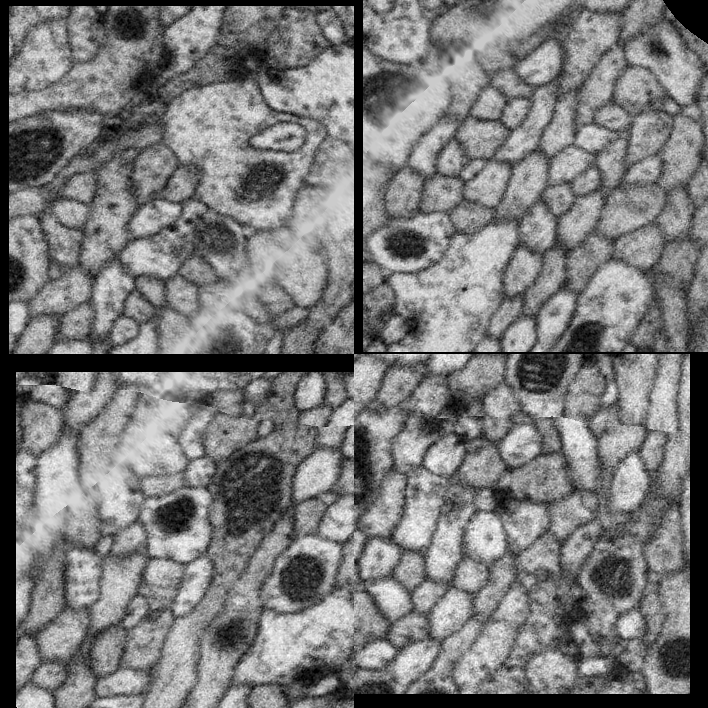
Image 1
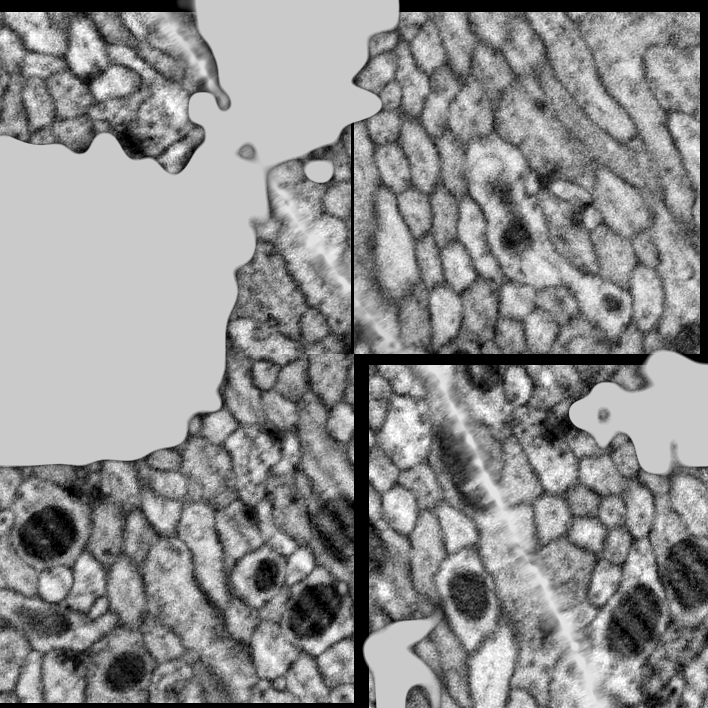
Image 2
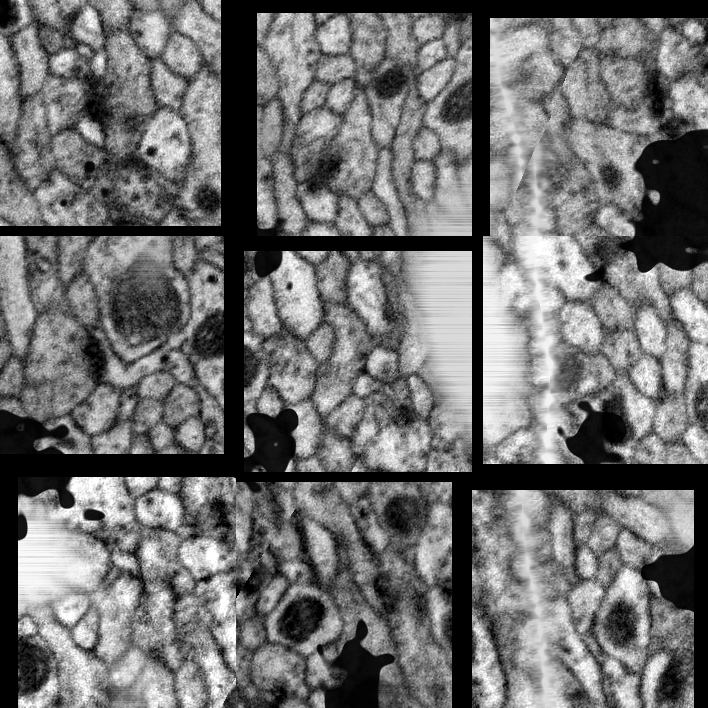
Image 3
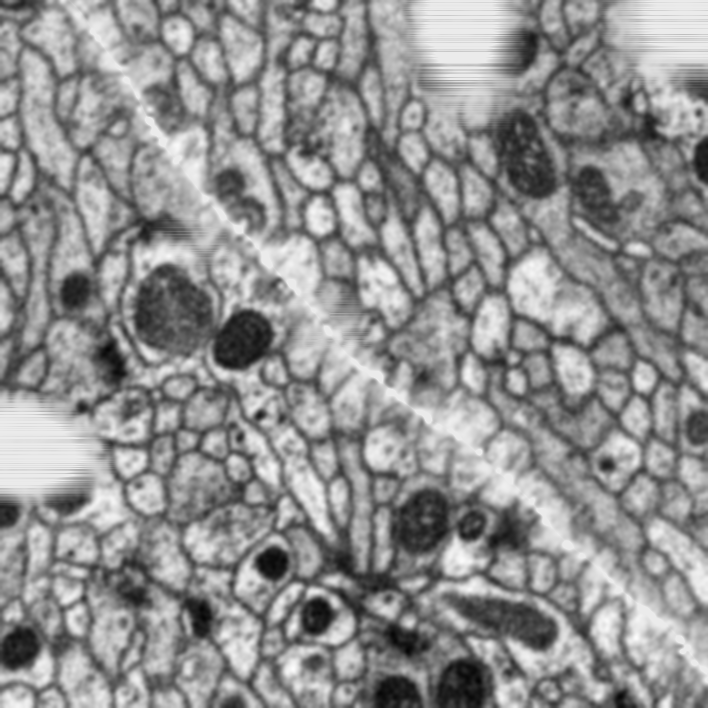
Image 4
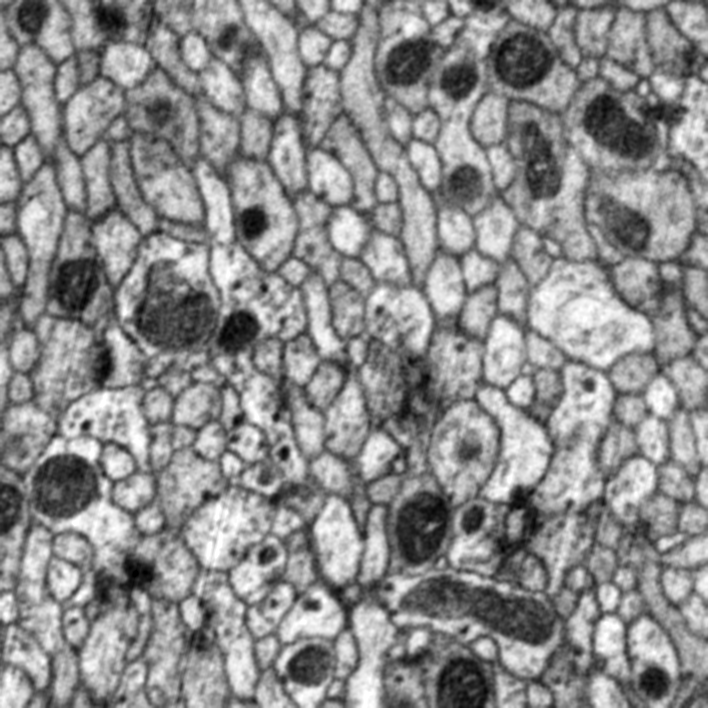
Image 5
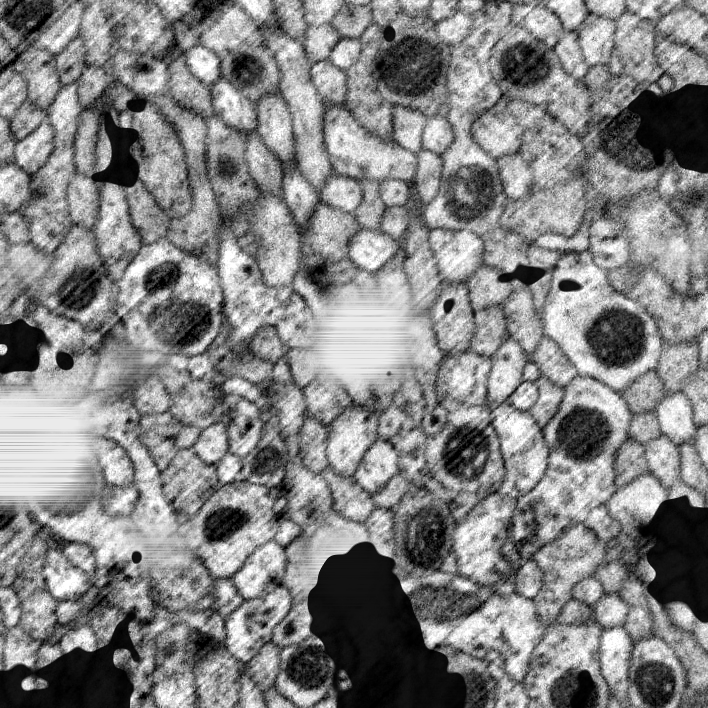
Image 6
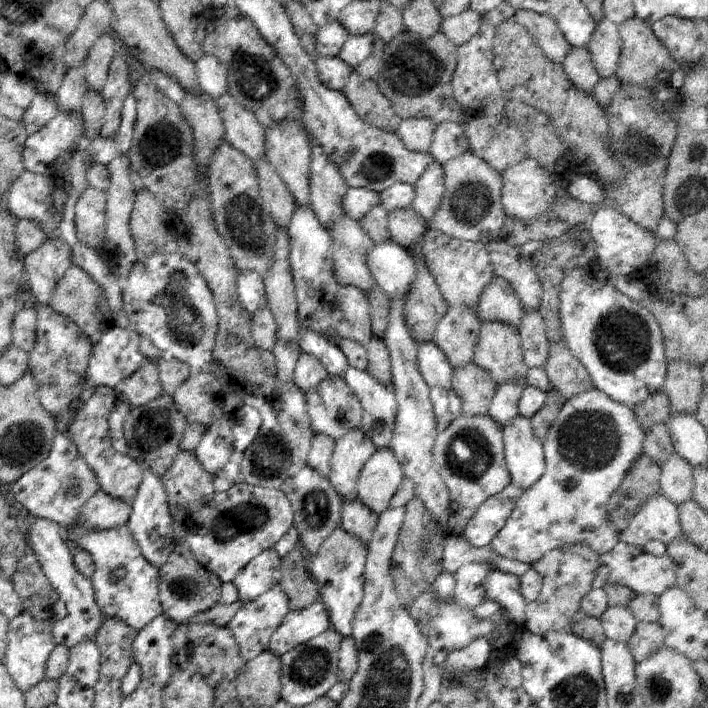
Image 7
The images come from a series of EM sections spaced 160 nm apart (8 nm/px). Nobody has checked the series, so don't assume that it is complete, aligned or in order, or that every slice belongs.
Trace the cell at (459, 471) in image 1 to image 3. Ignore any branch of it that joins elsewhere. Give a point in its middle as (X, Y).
(568, 375)

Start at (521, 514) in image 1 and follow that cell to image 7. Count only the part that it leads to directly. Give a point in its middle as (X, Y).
(677, 476)

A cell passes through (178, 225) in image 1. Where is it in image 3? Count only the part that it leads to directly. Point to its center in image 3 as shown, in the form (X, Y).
(113, 449)

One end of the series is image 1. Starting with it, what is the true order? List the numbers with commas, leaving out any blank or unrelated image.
1, 2, 3, 4, 5, 6, 7

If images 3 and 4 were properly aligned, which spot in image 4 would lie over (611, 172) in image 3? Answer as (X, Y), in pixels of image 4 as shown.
(584, 169)

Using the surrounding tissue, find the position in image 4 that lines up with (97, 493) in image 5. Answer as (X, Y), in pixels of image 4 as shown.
(102, 498)

